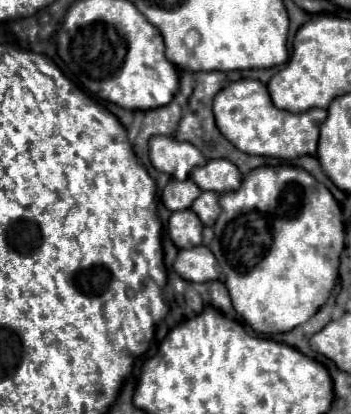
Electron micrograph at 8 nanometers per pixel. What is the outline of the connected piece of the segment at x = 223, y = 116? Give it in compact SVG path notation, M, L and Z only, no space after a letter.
M239 80L239 82L231 82L229 86L225 86L213 100L213 114L215 114L215 122L219 132L241 152L245 154L253 154L253 156L269 156L269 158L299 158L299 156L315 156L317 152L317 140L319 140L319 124L327 118L327 112L321 108L313 108L307 110L303 114L293 114L287 110L279 110L273 106L269 92L265 88L265 84L261 84L259 80Z

